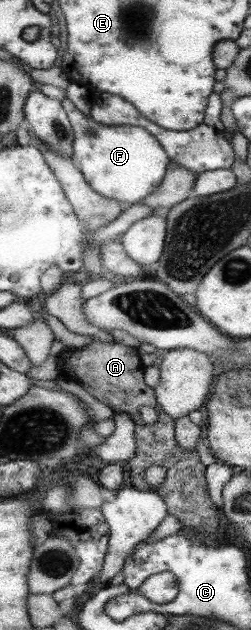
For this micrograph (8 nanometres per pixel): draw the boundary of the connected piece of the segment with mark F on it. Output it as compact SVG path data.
M64 98L60 104L64 108L64 113L67 115L69 125L72 128L72 136L74 136L71 159L76 163L84 181L92 191L108 199L115 199L123 206L130 206L140 203L140 200L160 185L170 161L162 146L144 128L135 127L134 125L102 126L92 121L90 115L85 116L84 113L80 113L70 100Z

